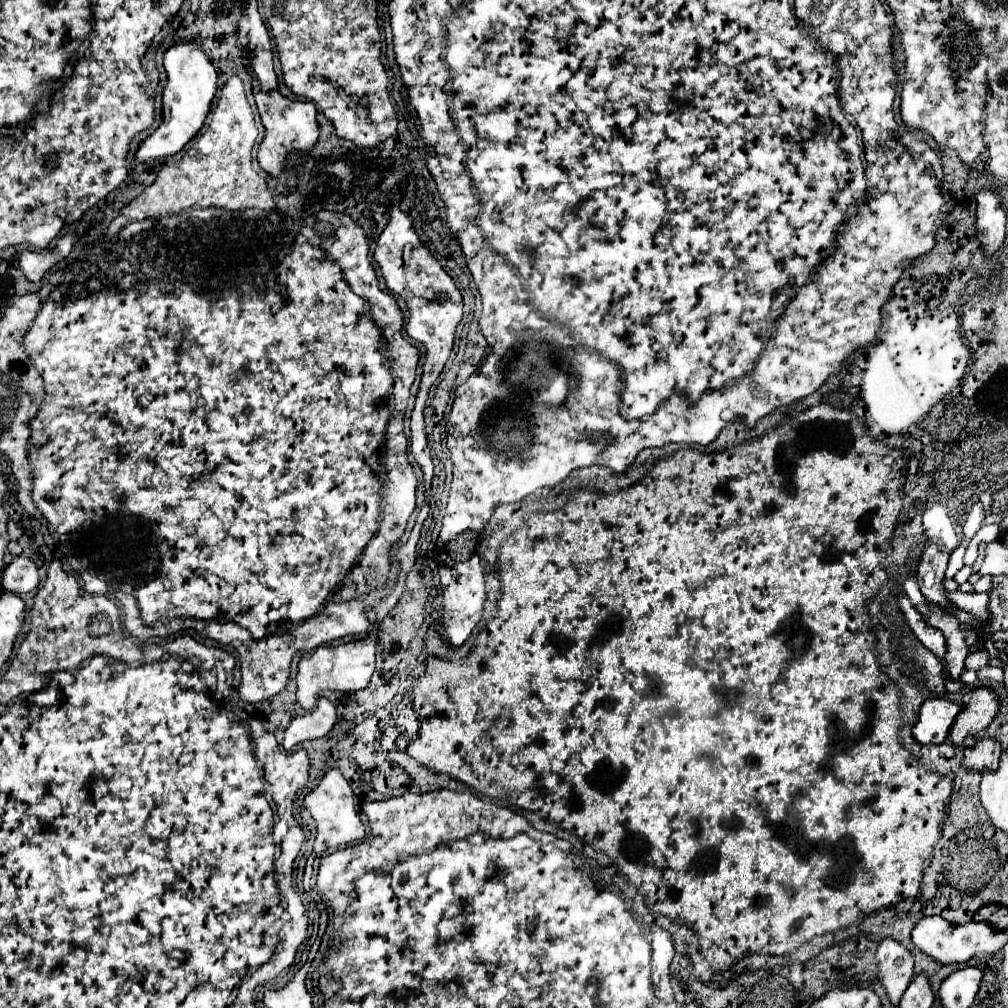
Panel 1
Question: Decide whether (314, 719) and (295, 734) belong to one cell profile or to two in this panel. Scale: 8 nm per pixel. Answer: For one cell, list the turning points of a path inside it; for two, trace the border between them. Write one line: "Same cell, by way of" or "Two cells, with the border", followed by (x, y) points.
Same cell, by way of (305, 725)

